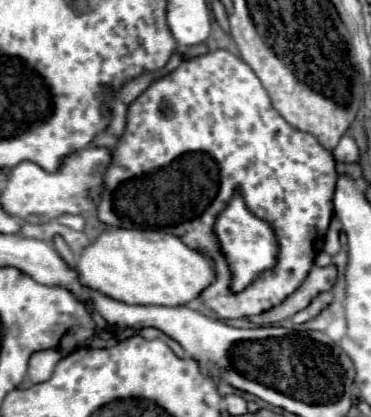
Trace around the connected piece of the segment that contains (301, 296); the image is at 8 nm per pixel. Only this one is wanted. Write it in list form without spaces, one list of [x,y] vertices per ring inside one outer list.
[[[329,265],[329,267],[313,267],[307,275],[307,279],[303,281],[303,285],[287,299],[283,301],[279,307],[273,307],[261,315],[251,317],[249,321],[253,321],[255,325],[271,325],[283,319],[293,317],[295,313],[303,311],[319,293],[323,291],[331,291],[331,287],[337,281],[337,267]]]

